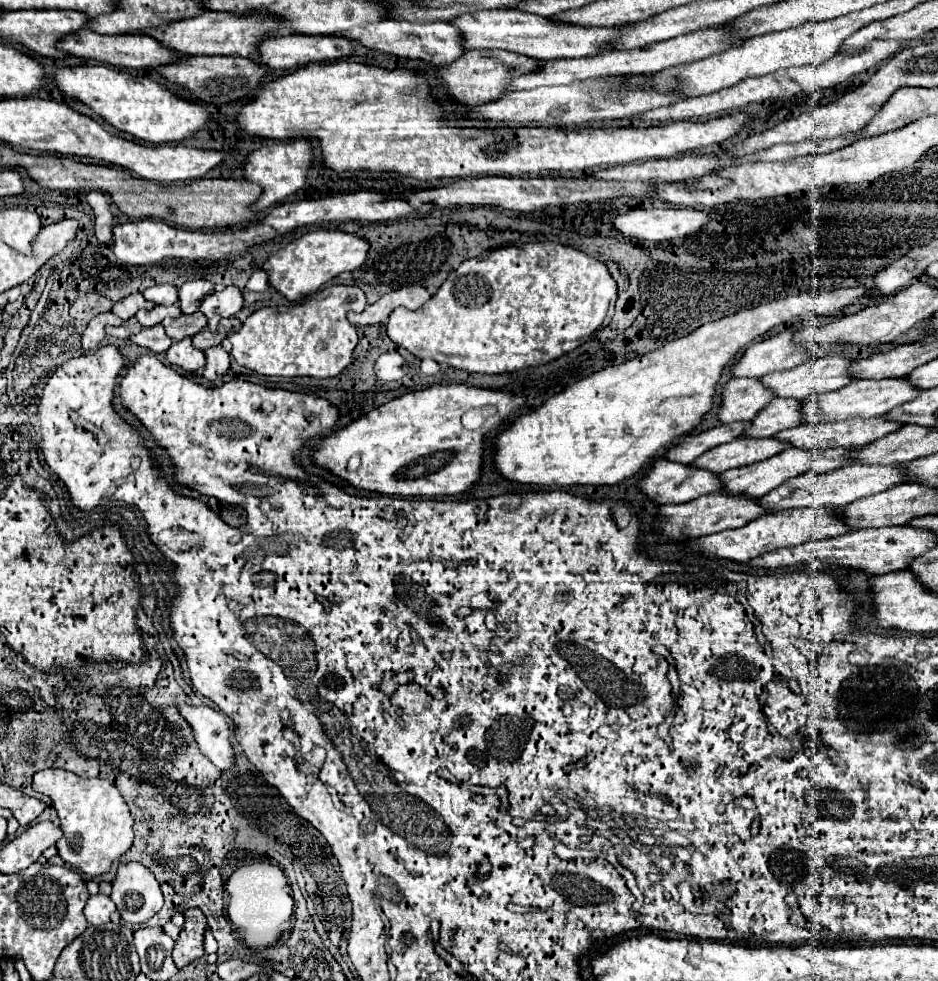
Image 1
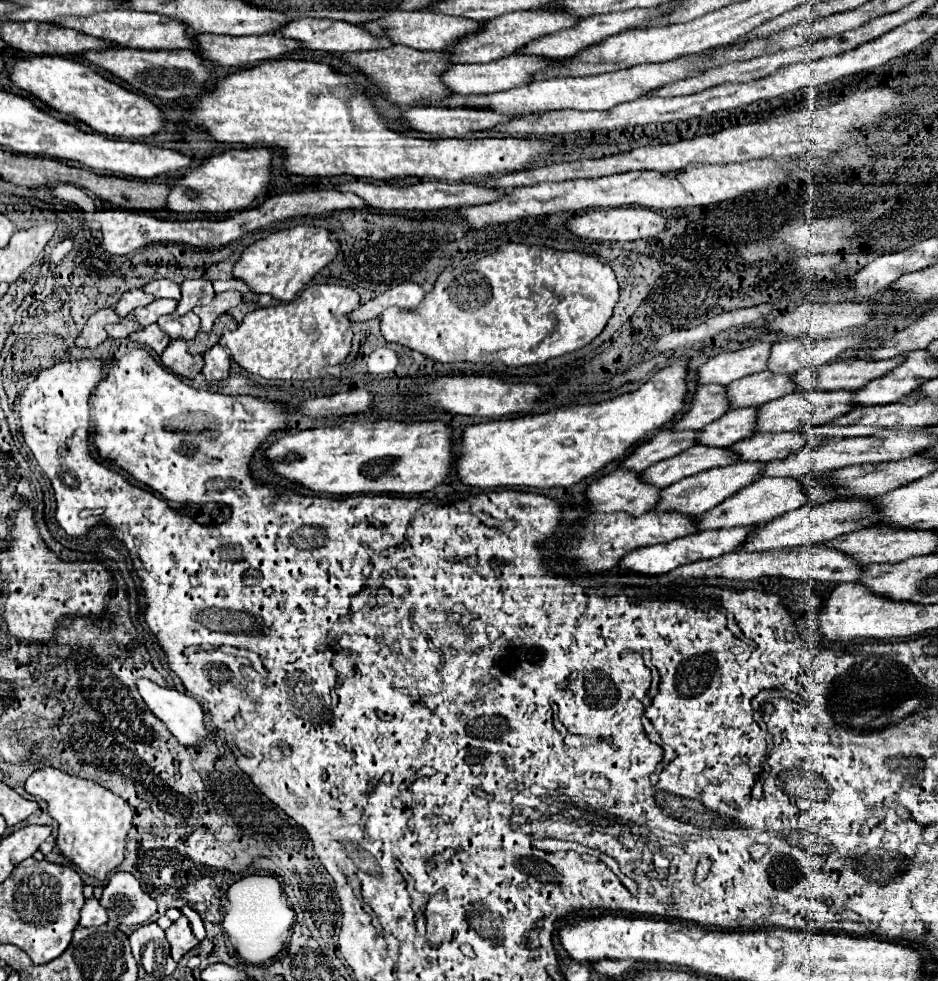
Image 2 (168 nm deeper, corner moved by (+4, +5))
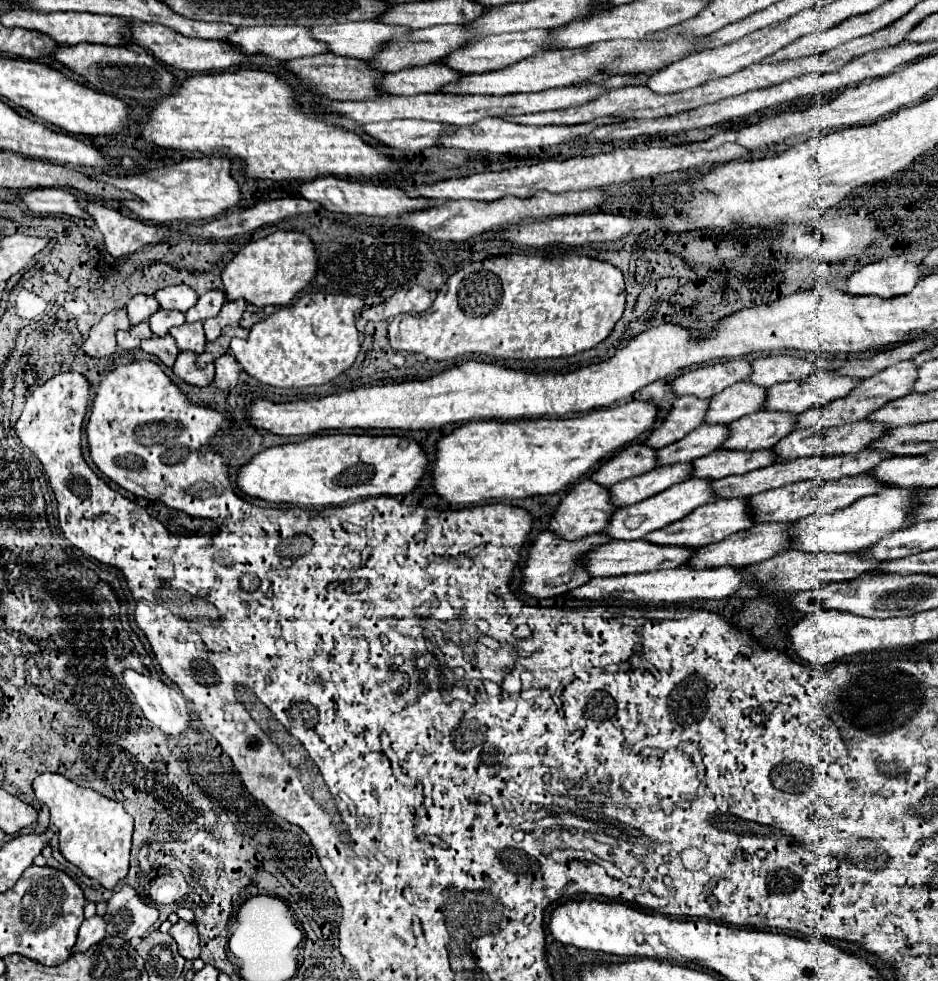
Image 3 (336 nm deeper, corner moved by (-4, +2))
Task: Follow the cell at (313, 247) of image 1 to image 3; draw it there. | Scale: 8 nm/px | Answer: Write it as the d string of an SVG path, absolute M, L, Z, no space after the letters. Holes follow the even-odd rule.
M276 231L264 239L248 243L222 271L224 291L230 301L246 299L256 307L290 305L290 301L314 279L318 257L312 239L300 231Z

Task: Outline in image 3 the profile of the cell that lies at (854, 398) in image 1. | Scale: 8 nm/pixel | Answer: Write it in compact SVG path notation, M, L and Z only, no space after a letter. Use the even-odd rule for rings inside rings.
M756 411L752 415L744 415L744 419L736 419L730 423L730 437L724 441L724 449L772 449L788 431L796 429L796 415L788 415L788 411Z

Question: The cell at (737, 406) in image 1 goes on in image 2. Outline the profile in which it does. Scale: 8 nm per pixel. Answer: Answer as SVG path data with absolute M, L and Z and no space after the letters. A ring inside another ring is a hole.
M696 386L690 408L670 430L700 430L706 424L718 420L724 412L728 412L728 398L724 396L724 386Z

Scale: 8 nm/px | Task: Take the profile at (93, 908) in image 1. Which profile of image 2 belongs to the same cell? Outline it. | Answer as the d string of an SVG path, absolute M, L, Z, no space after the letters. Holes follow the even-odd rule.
M90 898L90 900L86 900L86 904L84 904L84 908L82 908L78 926L82 926L82 928L88 928L88 926L102 926L102 924L106 924L106 920L108 920L106 910L98 904L96 898Z

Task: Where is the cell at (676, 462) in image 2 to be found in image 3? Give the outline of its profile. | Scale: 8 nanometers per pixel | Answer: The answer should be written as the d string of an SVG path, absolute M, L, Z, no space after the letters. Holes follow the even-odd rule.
M676 463L676 465L660 465L646 475L636 479L626 479L612 485L612 503L616 507L628 507L640 503L676 483L682 483L692 477L692 463Z

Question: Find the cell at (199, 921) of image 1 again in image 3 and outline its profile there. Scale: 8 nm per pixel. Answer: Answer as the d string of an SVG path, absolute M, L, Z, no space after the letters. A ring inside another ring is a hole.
M180 919L176 925L172 925L172 929L168 933L178 943L178 953L184 959L194 961L194 959L200 957L200 937L198 937L198 931L196 931L194 923L188 923L188 921Z

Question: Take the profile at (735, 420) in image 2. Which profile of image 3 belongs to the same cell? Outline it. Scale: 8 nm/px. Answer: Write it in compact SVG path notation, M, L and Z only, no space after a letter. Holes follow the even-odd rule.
M716 423L716 425L702 425L688 433L678 443L672 443L668 447L662 447L658 453L660 465L674 465L674 463L688 463L698 457L704 457L712 451L718 451L728 439L728 425Z

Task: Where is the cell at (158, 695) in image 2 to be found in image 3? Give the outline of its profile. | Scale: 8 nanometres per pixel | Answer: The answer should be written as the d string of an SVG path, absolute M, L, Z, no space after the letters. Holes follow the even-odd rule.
M132 669L124 671L124 681L134 693L146 719L150 719L160 731L172 737L180 737L188 731L192 719L188 701L182 693L162 683L158 677L148 677Z

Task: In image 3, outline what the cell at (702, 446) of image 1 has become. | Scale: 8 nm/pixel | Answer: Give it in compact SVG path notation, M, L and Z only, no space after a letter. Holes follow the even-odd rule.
M632 443L624 451L616 453L608 463L604 463L598 473L592 475L592 481L598 481L604 487L610 487L614 483L620 483L624 479L632 479L638 475L644 475L658 467L656 449L644 445L644 443Z

